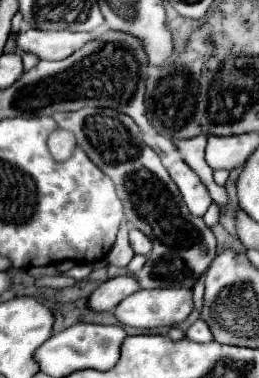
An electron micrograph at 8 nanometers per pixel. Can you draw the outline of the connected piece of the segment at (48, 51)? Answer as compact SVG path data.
M27 30L17 34L17 52L35 54L39 60L61 60L79 50L85 42L89 42L93 34L89 32L43 32L43 30Z

